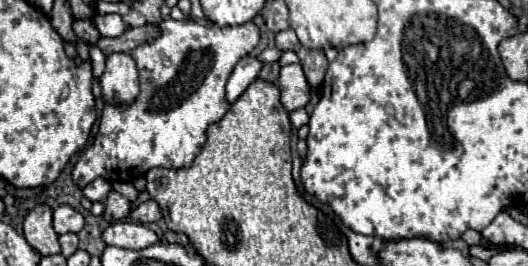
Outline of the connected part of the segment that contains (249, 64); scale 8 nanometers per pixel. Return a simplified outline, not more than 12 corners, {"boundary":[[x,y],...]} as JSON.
{"boundary":[[255,56],[237,62],[227,80],[227,98],[235,100],[257,78],[261,64]]}

